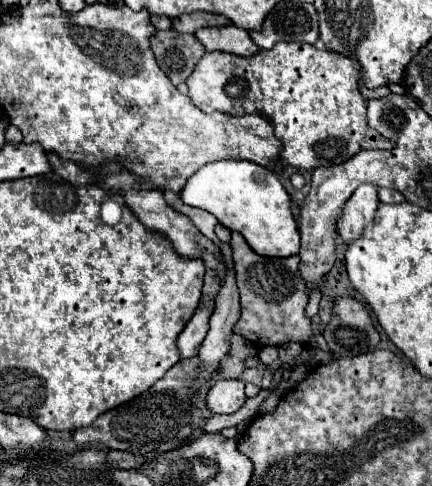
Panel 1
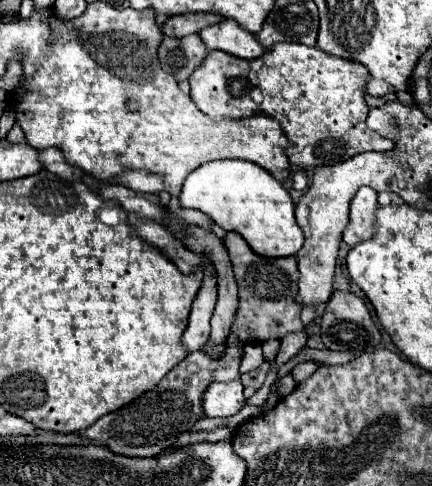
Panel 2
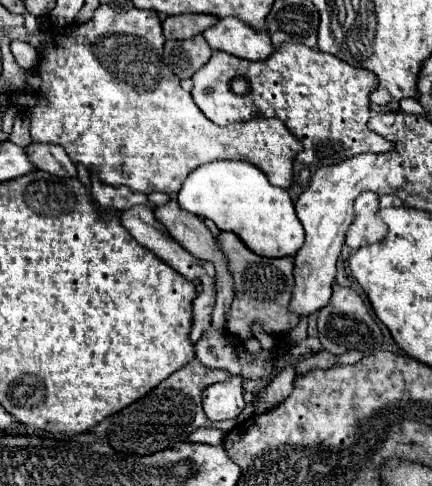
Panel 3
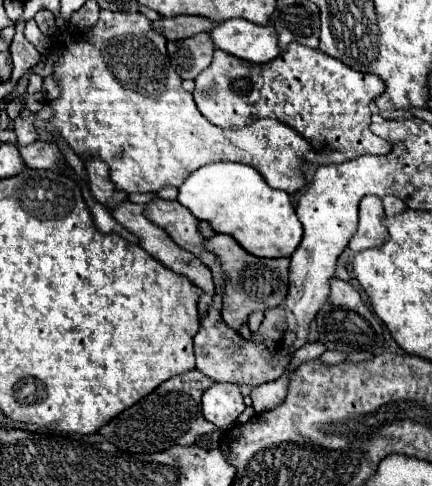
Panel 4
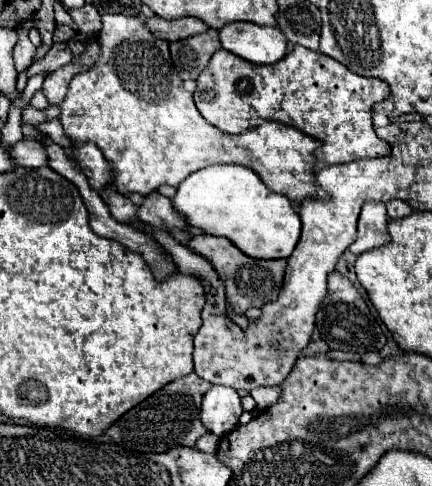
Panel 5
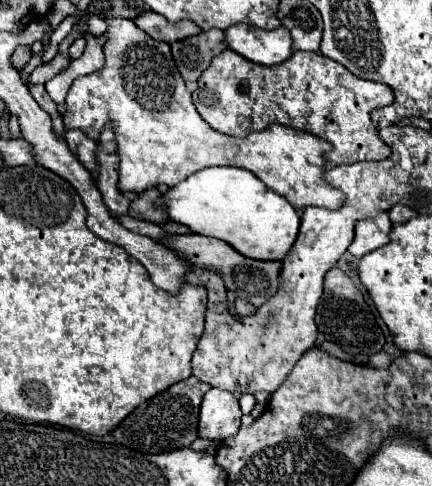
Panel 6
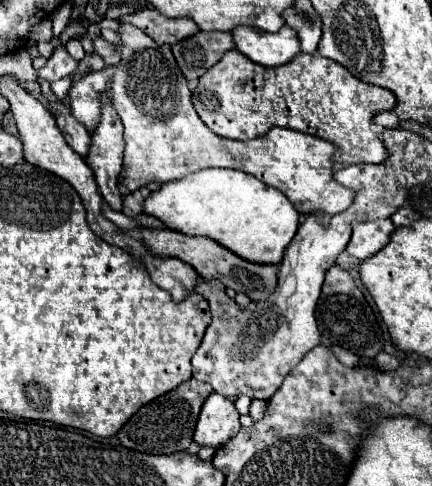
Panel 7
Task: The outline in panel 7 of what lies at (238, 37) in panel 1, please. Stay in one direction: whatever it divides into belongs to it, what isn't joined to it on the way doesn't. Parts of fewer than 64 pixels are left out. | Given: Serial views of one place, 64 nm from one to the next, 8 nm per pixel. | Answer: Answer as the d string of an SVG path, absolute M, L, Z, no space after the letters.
M286 24L276 34L254 30L250 26L238 26L232 30L232 36L236 50L262 66L282 66L300 54L296 32L292 32Z

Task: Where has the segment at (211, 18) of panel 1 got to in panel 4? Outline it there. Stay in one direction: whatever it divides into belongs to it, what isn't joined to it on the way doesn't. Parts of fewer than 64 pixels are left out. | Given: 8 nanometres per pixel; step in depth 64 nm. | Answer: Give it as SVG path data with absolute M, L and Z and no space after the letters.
M174 16L174 18L158 18L152 22L154 30L158 30L166 40L182 40L196 36L200 32L208 32L214 24L202 16Z

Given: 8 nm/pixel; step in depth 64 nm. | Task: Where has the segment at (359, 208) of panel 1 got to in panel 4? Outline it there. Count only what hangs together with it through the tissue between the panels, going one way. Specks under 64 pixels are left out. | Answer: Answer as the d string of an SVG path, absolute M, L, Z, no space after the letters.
M364 196L360 202L360 224L348 248L352 252L360 252L384 244L384 240L388 240L388 230L382 224L382 220L384 220L382 200L378 196Z

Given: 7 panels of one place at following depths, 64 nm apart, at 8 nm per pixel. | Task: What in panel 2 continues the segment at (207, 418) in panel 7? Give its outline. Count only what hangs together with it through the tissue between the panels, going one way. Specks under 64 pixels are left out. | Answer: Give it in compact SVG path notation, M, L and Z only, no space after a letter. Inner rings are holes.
M245 344L244 354L240 364L240 374L254 370L264 362L260 344ZM240 380L234 382L212 382L202 396L204 414L210 418L230 418L242 410L246 398Z

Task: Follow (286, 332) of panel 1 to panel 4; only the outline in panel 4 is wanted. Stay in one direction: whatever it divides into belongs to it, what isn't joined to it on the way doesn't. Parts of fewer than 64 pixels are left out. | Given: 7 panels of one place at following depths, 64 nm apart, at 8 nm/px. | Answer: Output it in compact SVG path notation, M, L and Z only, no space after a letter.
M214 234L212 238L204 240L204 248L208 248L208 252L216 254L216 258L222 264L222 272L226 278L226 292L224 292L224 322L230 328L240 328L242 324L246 324L248 314L254 310L264 310L264 308L272 308L278 306L288 292L288 258L256 258L252 254L248 254L232 236L226 234Z

